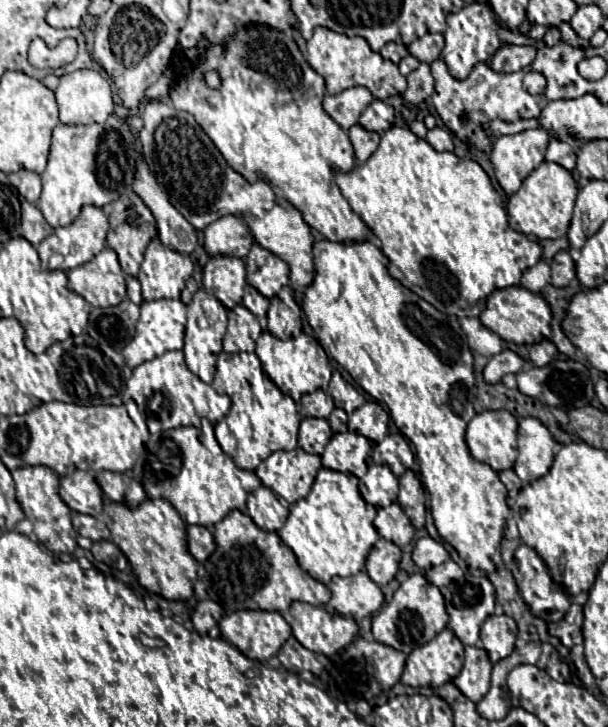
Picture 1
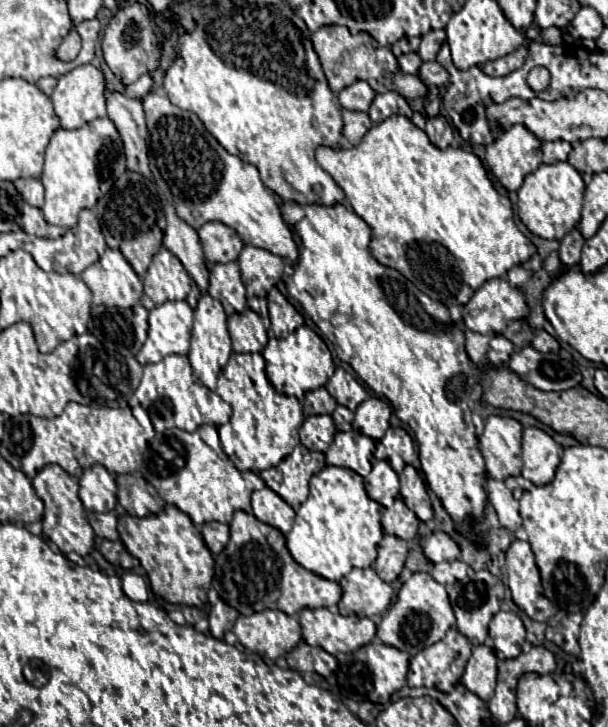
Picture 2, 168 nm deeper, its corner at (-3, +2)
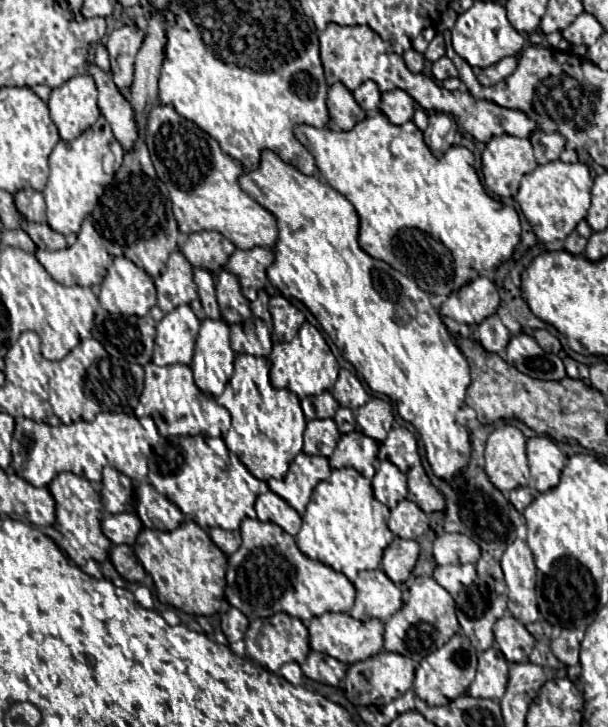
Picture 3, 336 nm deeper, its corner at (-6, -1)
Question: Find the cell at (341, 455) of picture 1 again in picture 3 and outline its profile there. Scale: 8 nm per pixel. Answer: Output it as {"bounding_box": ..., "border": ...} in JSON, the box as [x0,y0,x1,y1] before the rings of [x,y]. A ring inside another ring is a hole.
{"bounding_box":[329,411,381,487],"border":[[[356,411],[356,429],[353,433],[347,433],[341,437],[335,453],[329,457],[331,467],[341,469],[341,467],[353,467],[367,479],[371,479],[373,487],[373,477],[381,463],[377,457],[379,444],[367,435],[359,433],[357,429],[357,411]]]}

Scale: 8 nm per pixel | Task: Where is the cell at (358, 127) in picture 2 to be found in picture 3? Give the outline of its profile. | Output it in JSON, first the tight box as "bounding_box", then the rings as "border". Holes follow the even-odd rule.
{"bounding_box":[327,83,367,129],"border":[[[335,83],[329,87],[327,109],[329,109],[333,125],[337,125],[339,129],[351,129],[351,125],[367,117],[363,109],[357,105],[357,101],[353,99],[353,93],[343,83]]]}

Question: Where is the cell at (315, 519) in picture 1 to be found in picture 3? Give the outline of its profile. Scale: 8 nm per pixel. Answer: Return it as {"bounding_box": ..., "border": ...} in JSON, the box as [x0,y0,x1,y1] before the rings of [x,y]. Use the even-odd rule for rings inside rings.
{"bounding_box":[297,467,395,581],"border":[[[349,467],[333,469],[331,477],[313,489],[297,535],[297,547],[307,557],[333,567],[353,581],[359,571],[377,569],[381,565],[385,547],[395,539],[387,521],[389,507],[375,499],[369,479]]]}

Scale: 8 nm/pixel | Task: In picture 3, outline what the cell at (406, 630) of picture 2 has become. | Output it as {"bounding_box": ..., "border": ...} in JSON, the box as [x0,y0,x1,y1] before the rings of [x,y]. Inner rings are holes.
{"bounding_box":[385,577,459,661],"border":[[[417,577],[409,587],[405,607],[385,623],[385,649],[421,661],[433,651],[433,645],[443,647],[459,629],[453,597],[433,577]]]}

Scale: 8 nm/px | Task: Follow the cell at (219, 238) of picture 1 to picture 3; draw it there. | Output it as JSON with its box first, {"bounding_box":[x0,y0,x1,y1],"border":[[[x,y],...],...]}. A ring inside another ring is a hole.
{"bounding_box":[179,231,235,273],"border":[[[201,231],[189,233],[187,239],[179,245],[179,251],[193,267],[219,273],[235,251],[235,245],[217,231]]]}

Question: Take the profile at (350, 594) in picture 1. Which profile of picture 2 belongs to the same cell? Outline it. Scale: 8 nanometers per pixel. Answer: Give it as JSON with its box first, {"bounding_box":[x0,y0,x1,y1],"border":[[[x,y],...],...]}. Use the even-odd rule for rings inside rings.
{"bounding_box":[340,568,392,616],"border":[[[354,568],[348,576],[340,580],[342,586],[342,598],[340,598],[340,610],[346,610],[348,614],[358,616],[380,616],[386,612],[390,600],[392,600],[392,588],[386,584],[372,568]]]}

